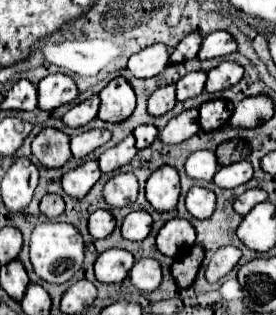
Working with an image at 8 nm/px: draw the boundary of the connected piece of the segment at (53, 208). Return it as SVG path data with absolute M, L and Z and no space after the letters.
M46 194L40 202L40 210L46 218L58 218L64 212L64 200L58 194Z

